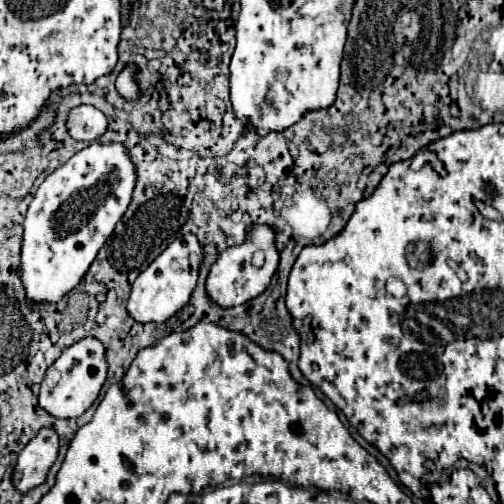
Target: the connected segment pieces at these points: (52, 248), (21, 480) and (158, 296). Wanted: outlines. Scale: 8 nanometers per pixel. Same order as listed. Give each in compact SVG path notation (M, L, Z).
M91 143L45 177L23 225L21 279L33 303L57 303L77 287L101 245L111 237L117 221L127 211L135 179L135 165L121 143Z
M43 427L19 453L15 471L13 471L13 485L27 493L29 489L41 485L45 481L47 471L57 459L59 451L59 435L53 427Z
M187 233L177 237L143 273L139 273L139 277L133 283L129 301L127 301L127 311L133 315L133 319L137 319L139 323L149 323L149 321L157 321L163 323L169 317L173 317L177 311L181 311L195 285L197 285L197 277L199 277L199 267L203 263L203 247L197 239L197 235Z

